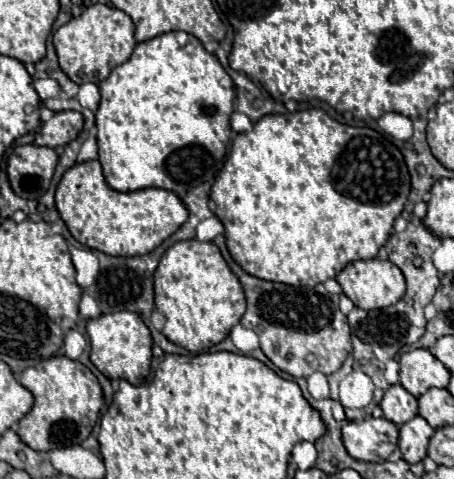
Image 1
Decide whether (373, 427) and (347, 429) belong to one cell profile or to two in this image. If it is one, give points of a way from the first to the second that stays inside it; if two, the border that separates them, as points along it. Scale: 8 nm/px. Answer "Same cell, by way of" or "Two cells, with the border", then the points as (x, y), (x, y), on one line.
Same cell, by way of (360, 433)

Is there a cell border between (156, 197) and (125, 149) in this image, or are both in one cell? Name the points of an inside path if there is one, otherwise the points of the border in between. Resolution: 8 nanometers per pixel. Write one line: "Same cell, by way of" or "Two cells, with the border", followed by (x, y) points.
Two cells, with the border (98, 159), (104, 178), (112, 190), (126, 193), (154, 187), (163, 188), (182, 196)

